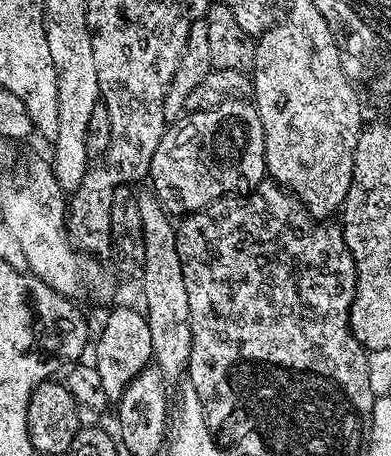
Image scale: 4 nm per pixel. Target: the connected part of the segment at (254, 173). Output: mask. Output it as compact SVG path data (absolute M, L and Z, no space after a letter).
M239 96L216 104L216 108L187 113L177 122L167 125L164 136L156 148L156 156L152 156L148 182L154 185L153 193L167 214L185 216L191 214L193 210L204 208L209 202L215 202L218 198L249 192L259 186L266 177L264 128L260 124L260 116L253 101Z

